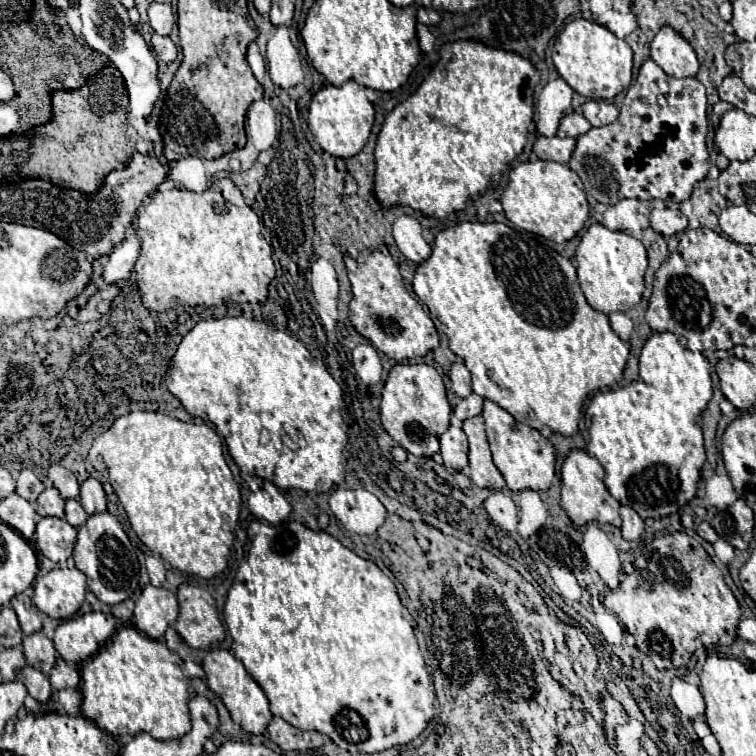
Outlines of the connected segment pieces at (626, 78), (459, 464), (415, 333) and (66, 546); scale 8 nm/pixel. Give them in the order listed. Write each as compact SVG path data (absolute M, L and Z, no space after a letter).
M574 19L566 25L554 43L552 59L560 77L588 99L614 99L618 93L626 91L632 81L632 49L628 43L606 27L586 19Z
M450 427L440 437L440 455L448 471L464 471L468 467L468 441L460 427Z
M380 251L370 253L364 263L356 263L354 259L346 257L346 269L348 269L350 283L352 283L352 293L354 293L354 297L350 301L350 321L356 327L356 331L362 337L366 337L378 351L386 353L394 361L402 361L402 359L424 357L426 353L430 353L430 351L434 351L438 347L438 333L436 333L434 323L424 313L422 305L406 291L402 275L398 271L398 265L396 265L396 261L392 257L382 255Z
M40 517L36 523L36 549L50 561L66 561L76 543L76 529L58 517Z

